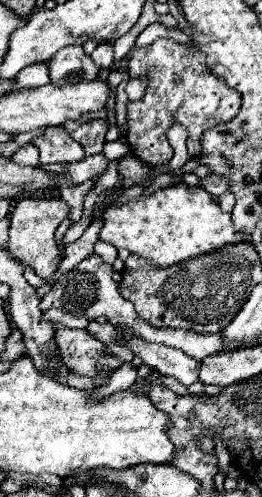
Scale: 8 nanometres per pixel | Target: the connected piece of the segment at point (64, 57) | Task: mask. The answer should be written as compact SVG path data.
M69 45L47 63L51 73L51 83L63 87L69 83L71 77L79 77L81 81L93 81L99 75L97 65L89 55L85 55L80 45Z

